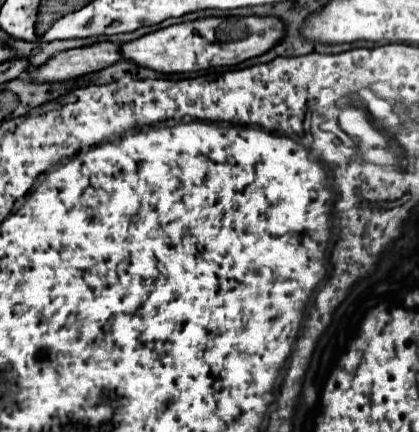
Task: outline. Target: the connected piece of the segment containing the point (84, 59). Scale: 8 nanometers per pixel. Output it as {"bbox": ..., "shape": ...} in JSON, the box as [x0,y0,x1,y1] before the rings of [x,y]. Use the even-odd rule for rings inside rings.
{"bbox":[28,41,122,81],"shape":[[[102,41],[88,47],[62,51],[56,57],[52,57],[46,65],[32,69],[28,75],[34,81],[68,81],[102,71],[120,59],[122,59],[120,45]]]}

